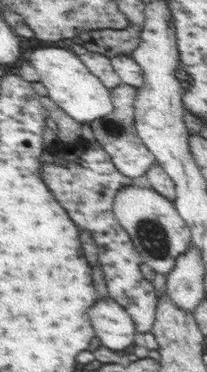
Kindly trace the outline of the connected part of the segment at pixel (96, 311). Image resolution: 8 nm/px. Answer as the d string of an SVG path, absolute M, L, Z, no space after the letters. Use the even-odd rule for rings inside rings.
M112 297L99 298L93 306L90 308L90 320L102 345L119 351L139 342L132 317Z

